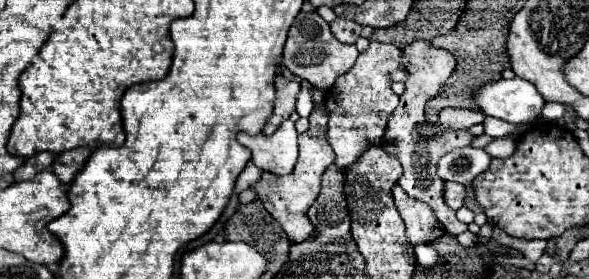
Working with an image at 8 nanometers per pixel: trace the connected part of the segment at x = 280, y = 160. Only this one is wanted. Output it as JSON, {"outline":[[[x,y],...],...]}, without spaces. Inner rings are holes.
{"outline":[[[286,119],[274,135],[248,135],[238,133],[238,141],[252,151],[252,161],[262,171],[270,171],[276,175],[288,175],[298,157],[298,143],[296,143],[296,129],[290,119]]]}

